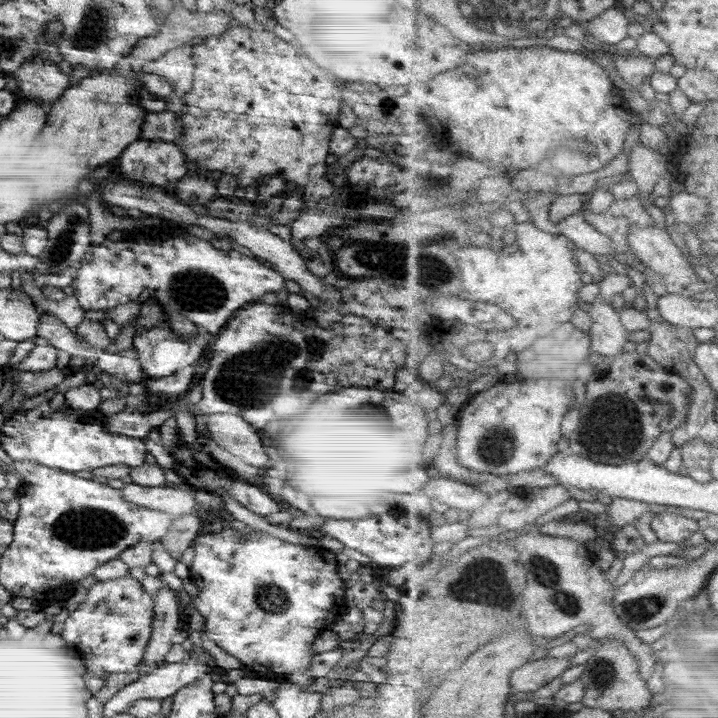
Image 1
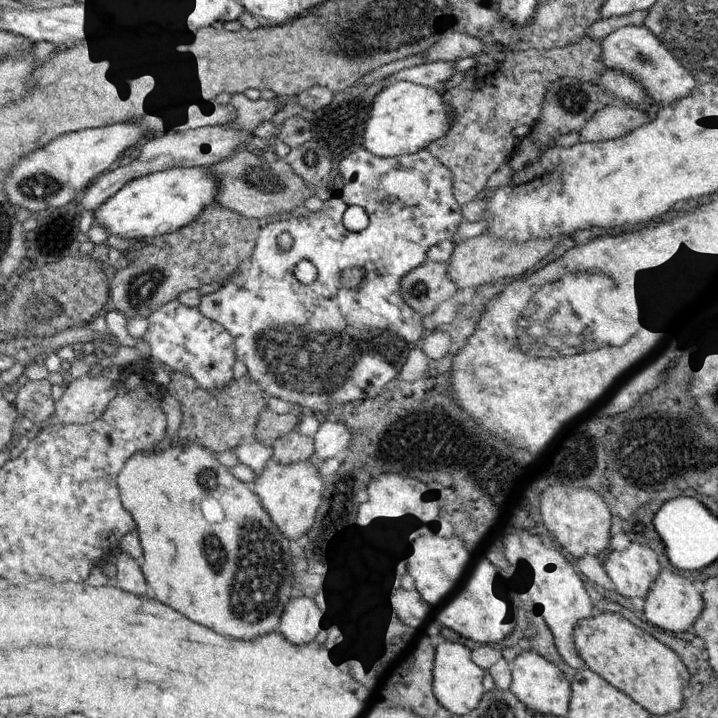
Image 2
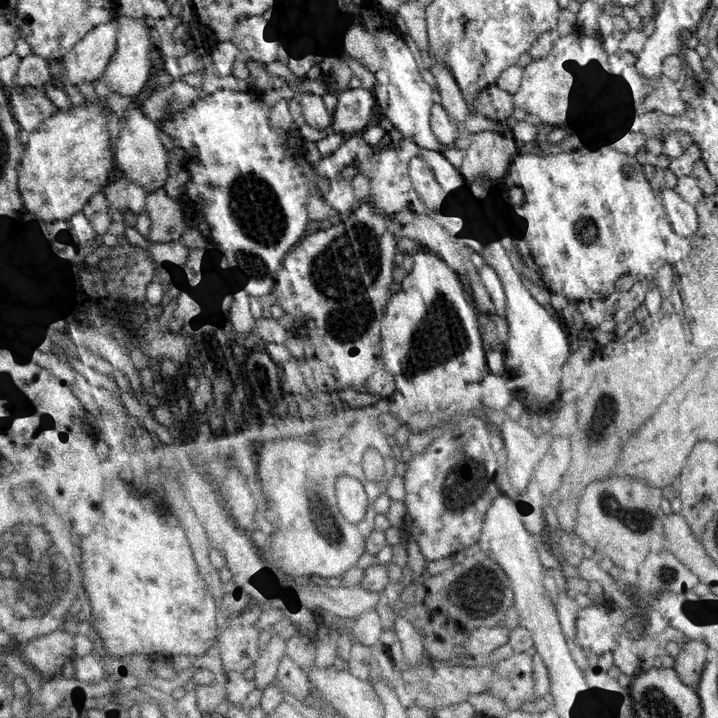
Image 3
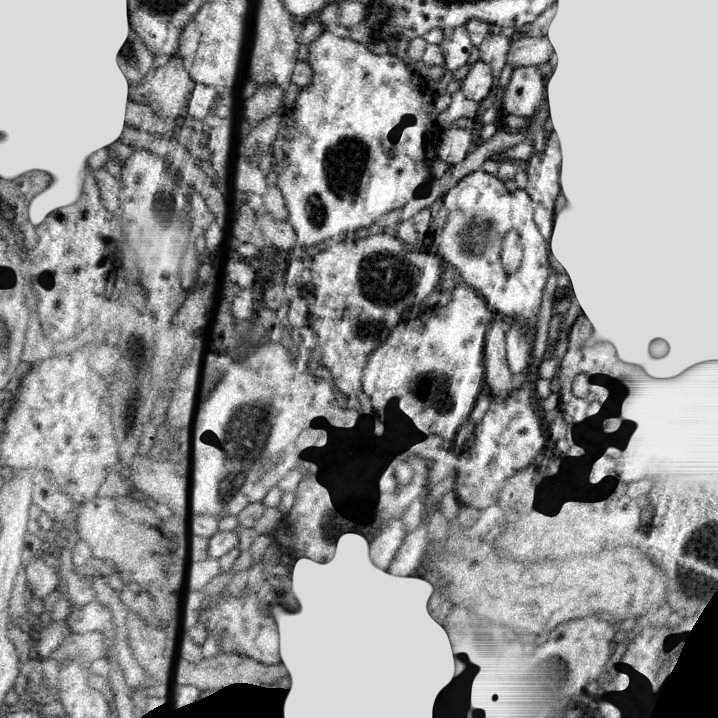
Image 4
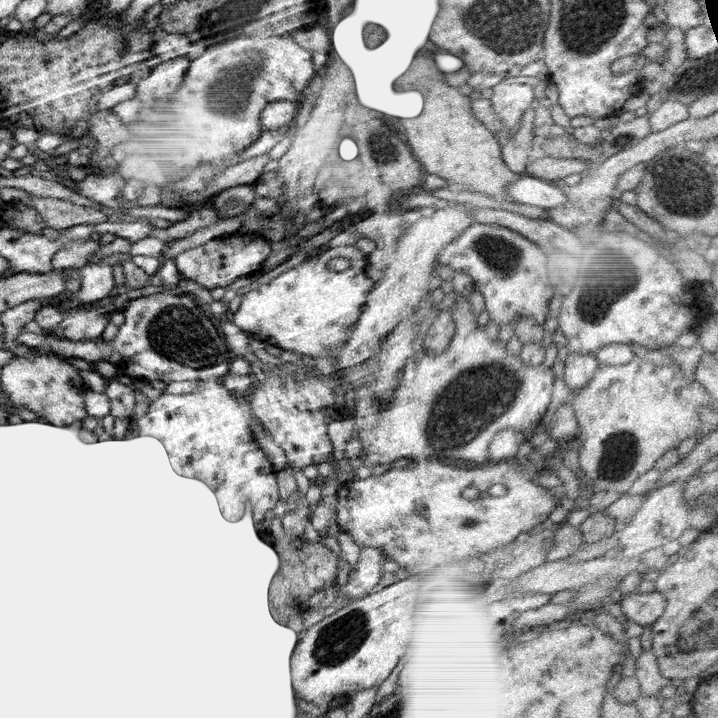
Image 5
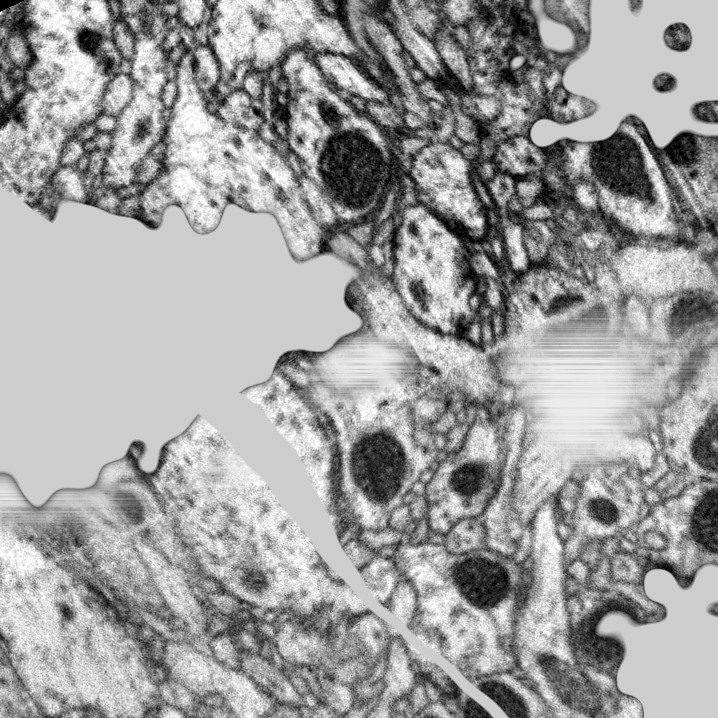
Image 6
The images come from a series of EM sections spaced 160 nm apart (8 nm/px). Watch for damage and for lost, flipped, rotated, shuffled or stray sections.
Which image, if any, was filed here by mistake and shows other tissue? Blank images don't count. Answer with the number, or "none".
2

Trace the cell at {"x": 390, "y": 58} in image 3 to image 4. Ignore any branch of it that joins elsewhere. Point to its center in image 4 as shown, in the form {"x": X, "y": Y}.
{"x": 544, "y": 169}

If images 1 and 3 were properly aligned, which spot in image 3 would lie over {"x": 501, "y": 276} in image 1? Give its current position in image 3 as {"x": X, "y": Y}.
{"x": 305, "y": 515}

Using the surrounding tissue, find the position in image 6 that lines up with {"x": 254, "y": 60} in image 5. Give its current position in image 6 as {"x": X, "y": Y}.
{"x": 637, "y": 176}

